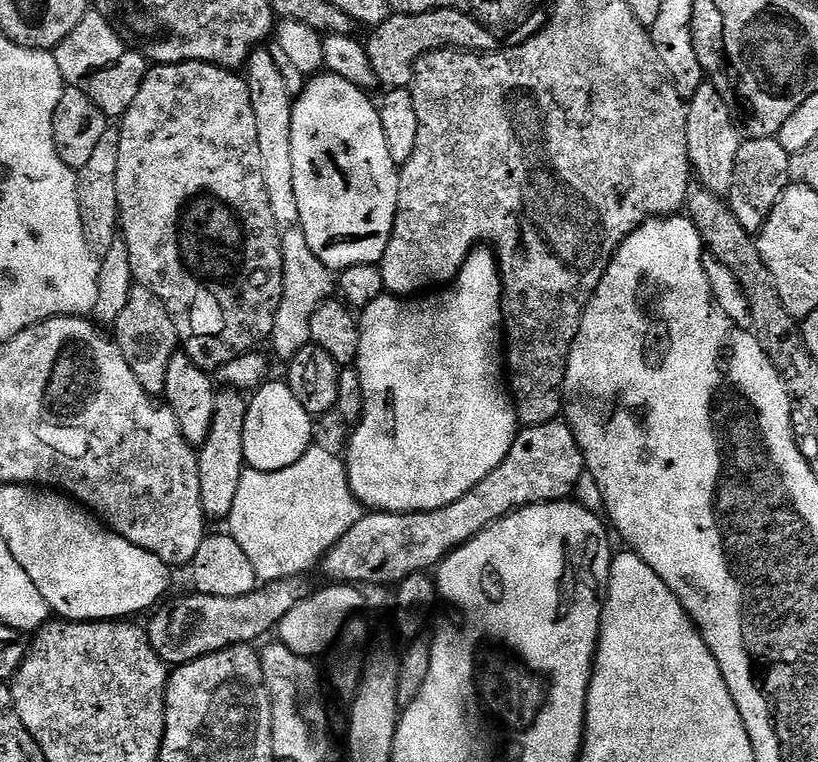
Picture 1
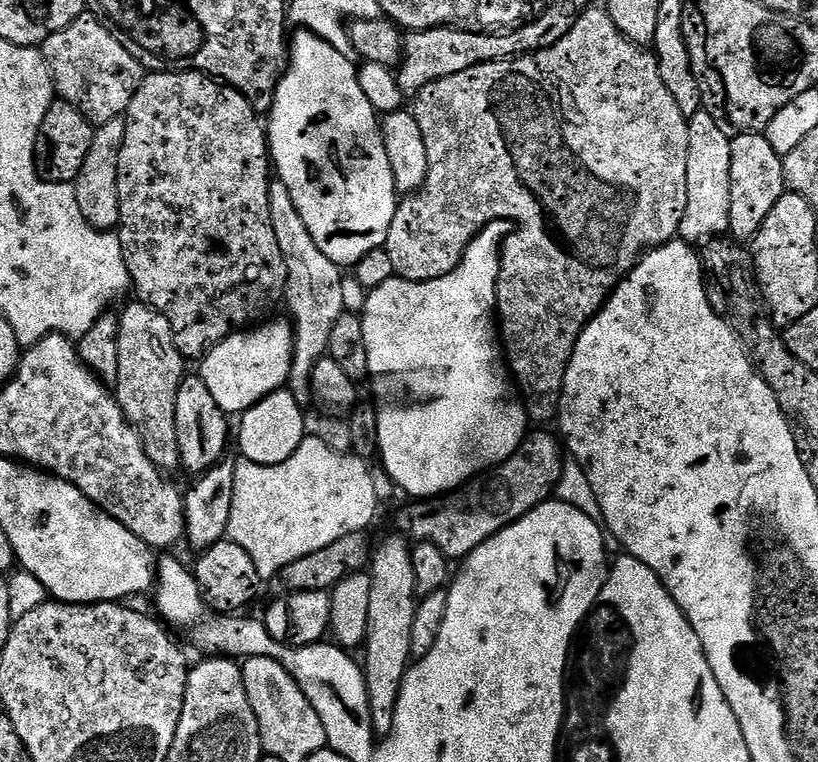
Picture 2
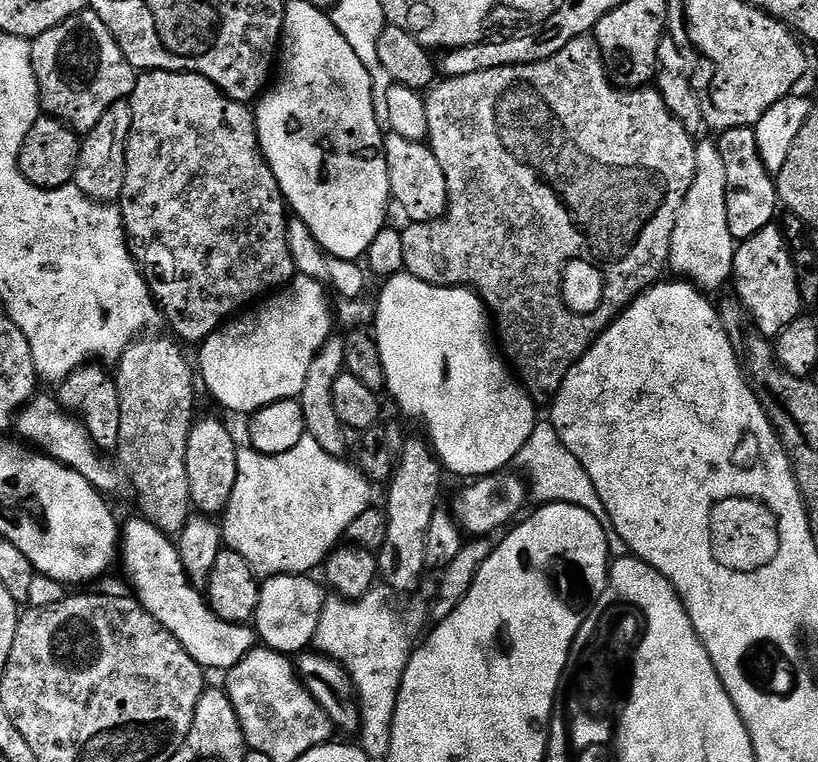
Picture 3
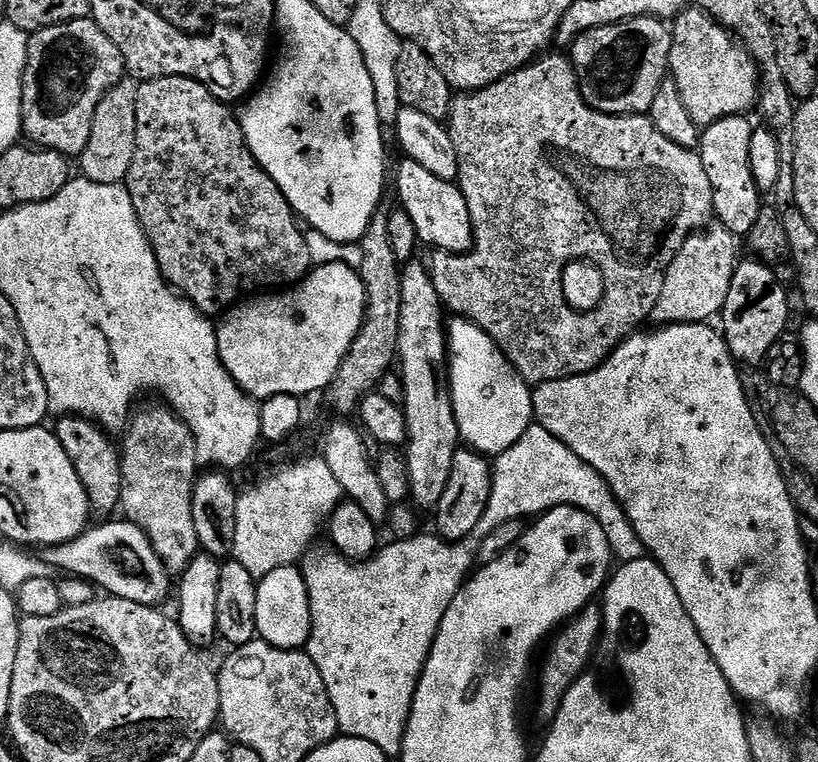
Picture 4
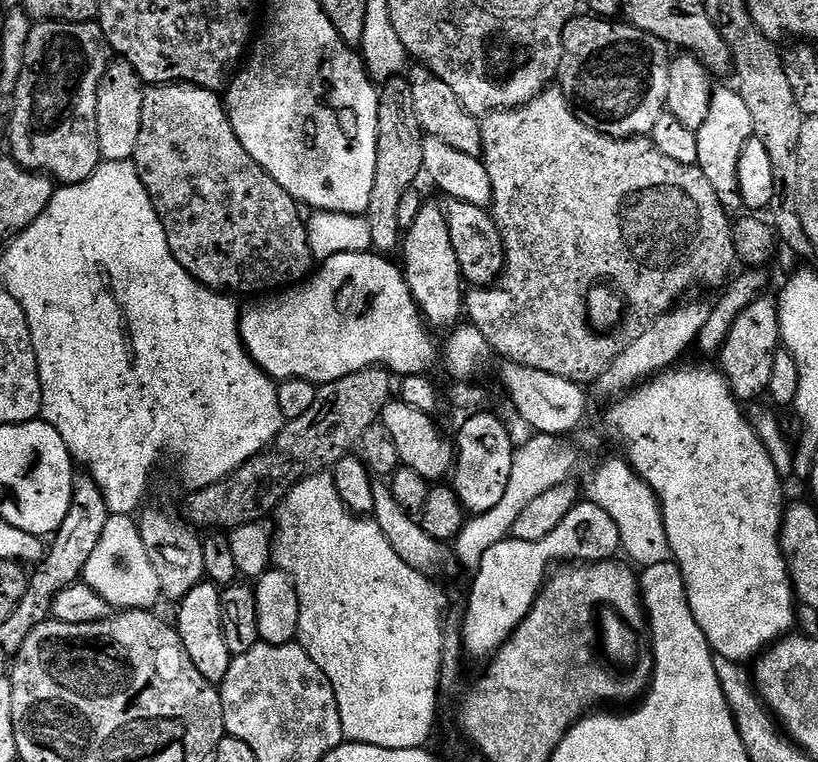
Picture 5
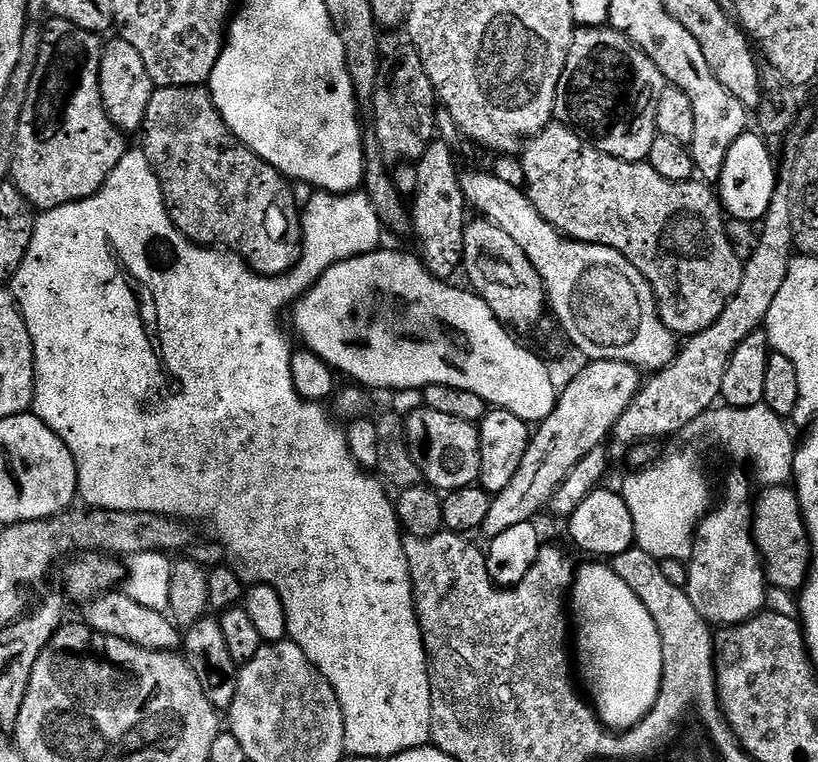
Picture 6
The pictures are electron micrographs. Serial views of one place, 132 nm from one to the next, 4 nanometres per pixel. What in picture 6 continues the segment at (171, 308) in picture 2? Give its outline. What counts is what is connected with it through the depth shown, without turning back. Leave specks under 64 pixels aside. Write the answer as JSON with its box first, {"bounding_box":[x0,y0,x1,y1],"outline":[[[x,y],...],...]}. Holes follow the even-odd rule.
{"bounding_box":[142,87,304,276],"outline":[[[207,87],[156,88],[150,98],[150,106],[146,106],[143,136],[142,151],[162,186],[166,210],[176,229],[187,240],[234,252],[259,276],[285,276],[300,261],[304,249],[302,212],[299,207],[296,209],[293,185],[287,176],[254,154],[254,150],[250,150],[232,133],[214,106],[212,93]]]}

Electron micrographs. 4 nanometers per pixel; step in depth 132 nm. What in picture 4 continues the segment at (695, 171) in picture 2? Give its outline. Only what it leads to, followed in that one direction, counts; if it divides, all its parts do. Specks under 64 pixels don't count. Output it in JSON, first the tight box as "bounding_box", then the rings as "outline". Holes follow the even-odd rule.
{"bounding_box":[650,222,738,326],"outline":[[[712,222],[699,232],[693,232],[688,240],[678,250],[674,262],[670,262],[670,270],[666,274],[666,282],[662,282],[662,294],[658,294],[658,302],[654,306],[650,317],[651,323],[656,326],[665,324],[699,324],[711,321],[711,316],[719,317],[724,311],[726,294],[730,294],[730,282],[734,278],[734,270],[738,263],[736,256],[737,237],[732,235],[726,226],[719,222]]]}

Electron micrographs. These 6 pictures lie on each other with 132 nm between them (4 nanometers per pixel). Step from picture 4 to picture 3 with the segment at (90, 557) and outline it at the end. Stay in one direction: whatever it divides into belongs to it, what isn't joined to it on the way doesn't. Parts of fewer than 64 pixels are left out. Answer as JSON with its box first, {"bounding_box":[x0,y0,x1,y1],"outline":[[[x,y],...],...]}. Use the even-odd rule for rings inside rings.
{"bounding_box":[118,518,258,668],"outline":[[[137,518],[123,525],[118,560],[121,565],[124,563],[135,599],[163,628],[170,630],[178,642],[182,642],[186,654],[190,654],[201,668],[233,668],[257,647],[258,640],[249,625],[231,624],[214,614],[201,589],[188,581],[177,541],[169,533],[155,528],[149,520]]]}

